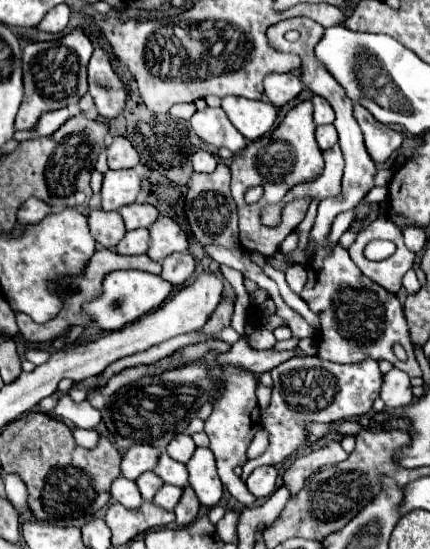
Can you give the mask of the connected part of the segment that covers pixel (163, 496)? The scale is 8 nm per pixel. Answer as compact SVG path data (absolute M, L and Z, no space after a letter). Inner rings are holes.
M164 485L156 495L154 495L154 503L160 505L162 509L168 509L168 511L174 511L174 507L178 505L182 497L182 487L174 487L174 485Z

